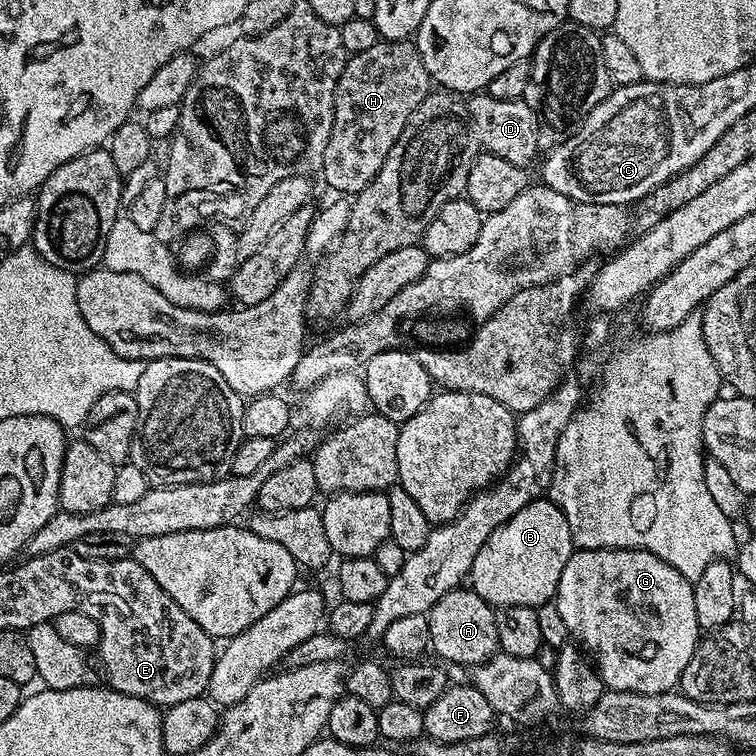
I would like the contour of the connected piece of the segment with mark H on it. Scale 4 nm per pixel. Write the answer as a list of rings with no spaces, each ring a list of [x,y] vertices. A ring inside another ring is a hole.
[[[379,40],[371,50],[362,50],[362,54],[348,57],[348,65],[336,83],[334,90],[334,114],[330,142],[326,142],[322,177],[336,194],[355,194],[360,192],[378,174],[382,162],[390,154],[394,142],[402,134],[406,122],[418,110],[418,106],[428,97],[434,81],[428,75],[426,66],[418,54],[415,43],[406,40]]]

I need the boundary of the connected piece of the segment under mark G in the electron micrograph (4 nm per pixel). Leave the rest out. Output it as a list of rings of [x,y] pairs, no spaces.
[[[641,548],[573,551],[572,560],[566,562],[566,570],[558,578],[554,602],[569,637],[587,649],[605,689],[614,692],[673,691],[702,635],[695,614],[693,581]]]

